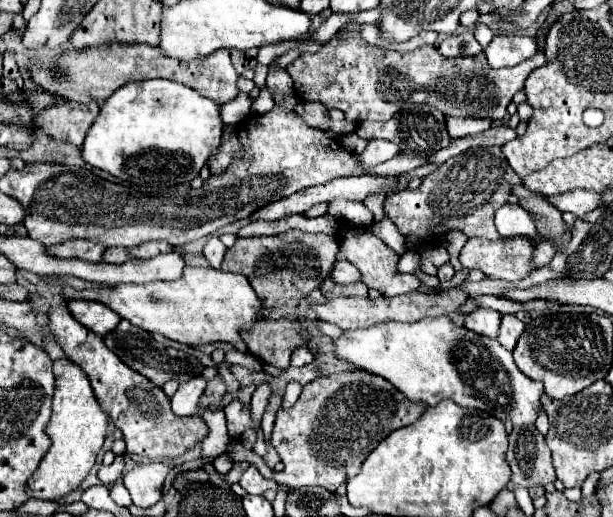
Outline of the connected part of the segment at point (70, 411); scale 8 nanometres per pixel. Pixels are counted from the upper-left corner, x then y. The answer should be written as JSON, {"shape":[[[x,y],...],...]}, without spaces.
{"shape":[[[57,360],[53,362],[53,370],[55,370],[55,398],[53,414],[47,426],[51,448],[47,450],[39,468],[27,482],[29,496],[39,500],[57,500],[79,488],[79,484],[85,480],[85,476],[95,464],[109,424],[109,416],[95,402],[89,378],[79,366],[75,366],[71,360]]]}

